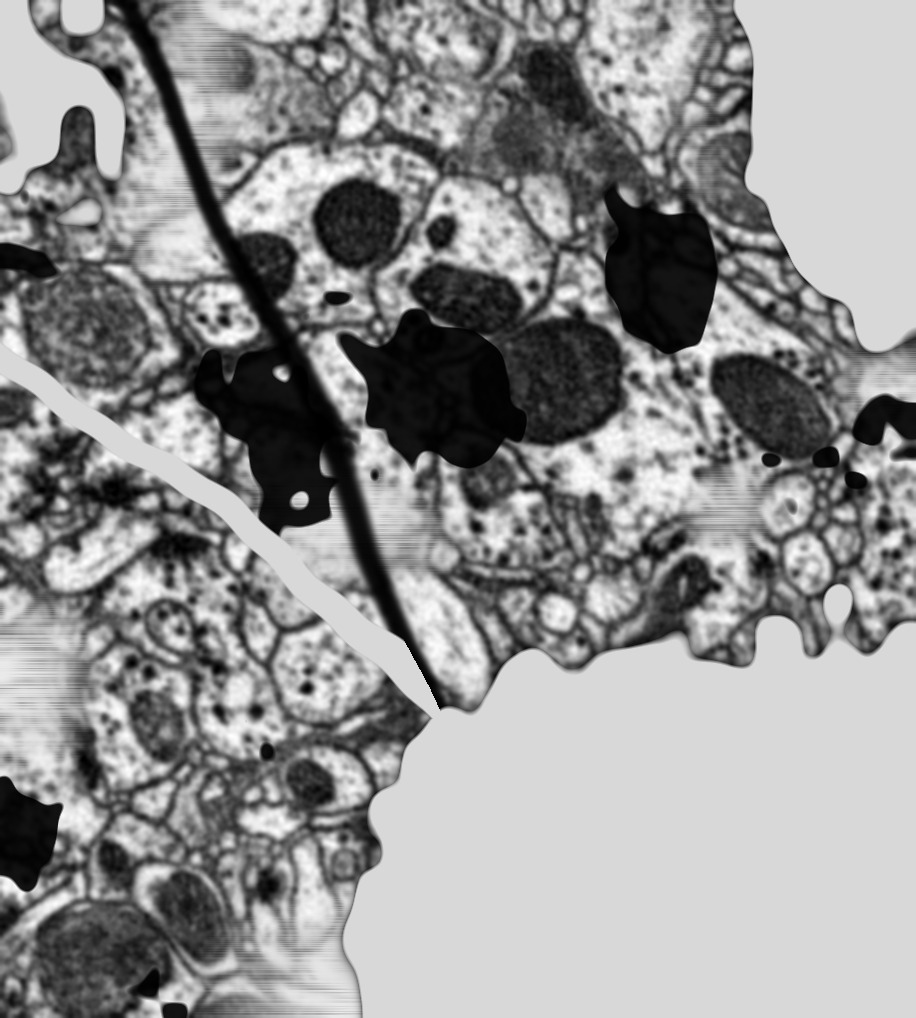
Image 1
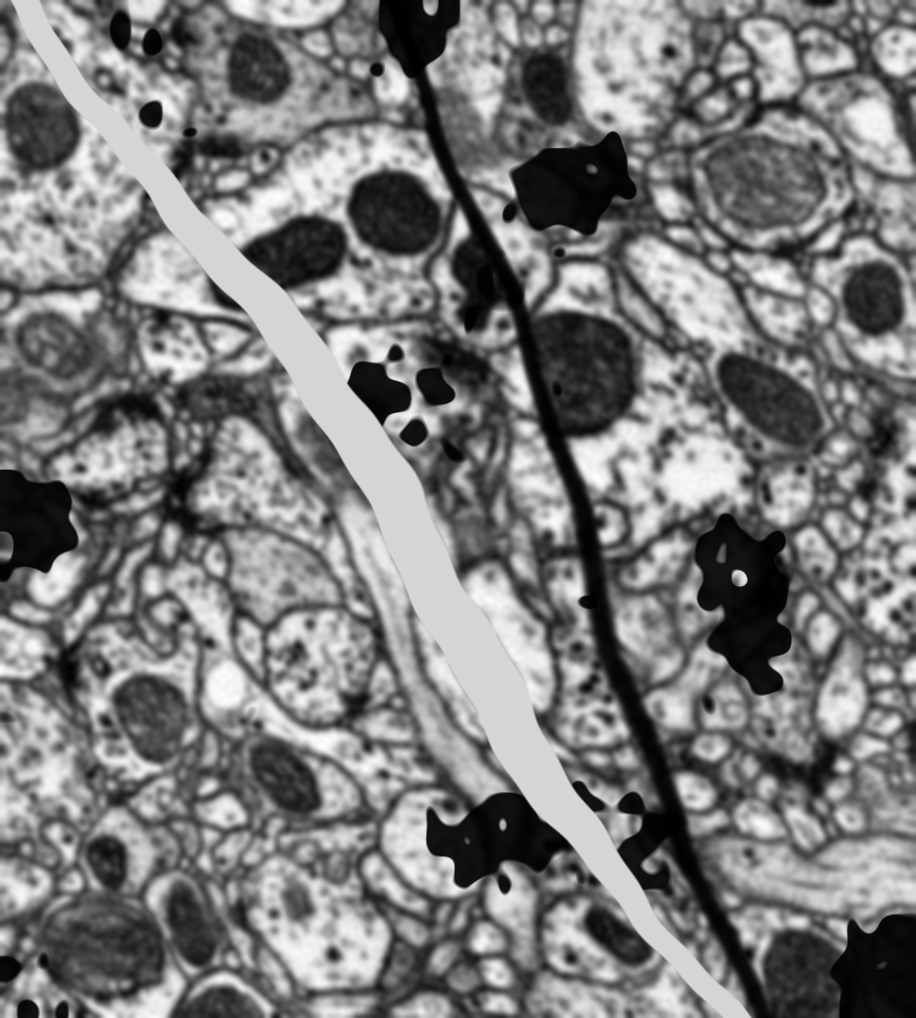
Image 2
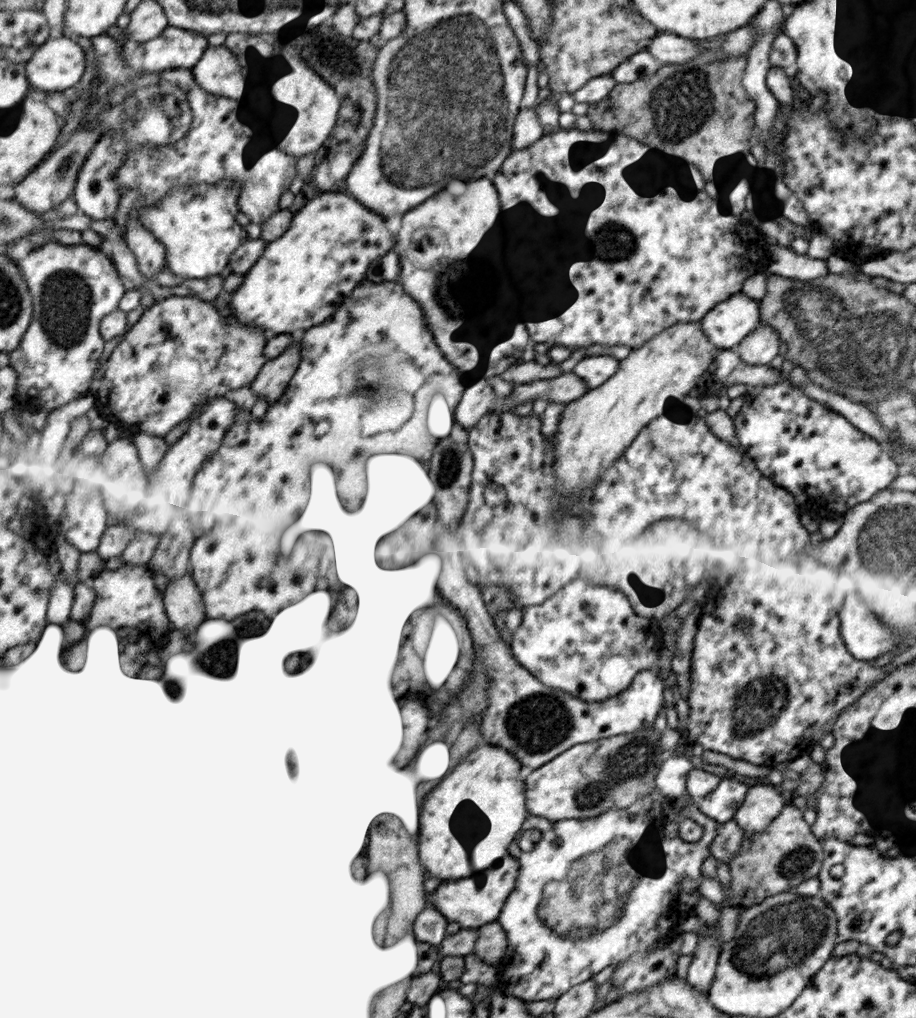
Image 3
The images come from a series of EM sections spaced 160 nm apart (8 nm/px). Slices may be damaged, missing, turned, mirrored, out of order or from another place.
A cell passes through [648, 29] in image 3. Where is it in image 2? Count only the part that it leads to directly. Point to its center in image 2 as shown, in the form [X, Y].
[352, 32]

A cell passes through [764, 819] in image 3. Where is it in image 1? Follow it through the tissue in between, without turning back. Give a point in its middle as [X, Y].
[154, 802]

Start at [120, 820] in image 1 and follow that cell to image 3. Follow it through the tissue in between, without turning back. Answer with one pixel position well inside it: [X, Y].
[785, 854]

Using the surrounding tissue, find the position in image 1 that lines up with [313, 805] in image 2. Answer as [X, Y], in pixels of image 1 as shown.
[330, 802]

